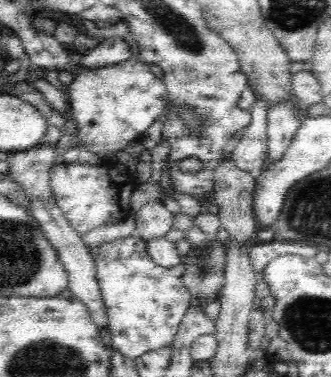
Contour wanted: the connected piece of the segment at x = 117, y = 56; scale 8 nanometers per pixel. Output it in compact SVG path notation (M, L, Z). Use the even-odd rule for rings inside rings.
M105 39L91 49L78 62L82 70L99 70L105 66L121 64L130 58L132 50L123 39Z

